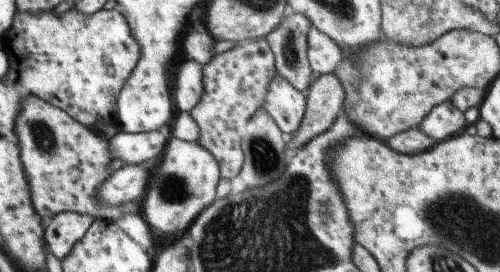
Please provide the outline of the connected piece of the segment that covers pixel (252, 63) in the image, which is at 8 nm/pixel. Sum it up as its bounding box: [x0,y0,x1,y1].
[191,38,279,178]

